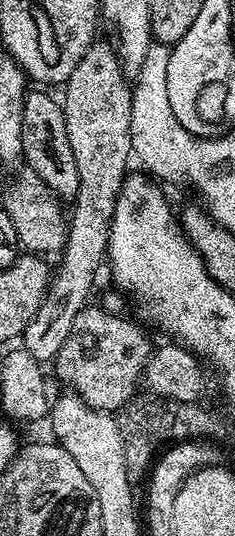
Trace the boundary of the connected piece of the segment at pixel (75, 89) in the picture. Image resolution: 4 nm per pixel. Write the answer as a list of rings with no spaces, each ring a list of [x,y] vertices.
[[[102,39],[91,42],[81,63],[77,63],[77,71],[69,75],[69,79],[62,86],[61,104],[65,115],[65,131],[69,131],[69,147],[73,147],[73,160],[77,163],[77,195],[73,198],[72,209],[69,209],[69,224],[67,227],[67,241],[63,245],[59,270],[54,270],[53,276],[47,283],[47,294],[43,296],[41,307],[37,307],[35,320],[25,327],[21,338],[22,348],[27,349],[33,359],[40,363],[54,362],[61,351],[61,343],[69,339],[69,331],[73,327],[73,319],[88,304],[87,296],[95,285],[95,276],[99,273],[99,264],[104,264],[107,256],[107,235],[111,230],[111,216],[115,210],[115,200],[119,198],[119,191],[123,186],[123,178],[128,176],[127,160],[132,160],[131,132],[131,91],[128,74],[123,72],[119,64],[119,54],[114,44],[107,45]]]

